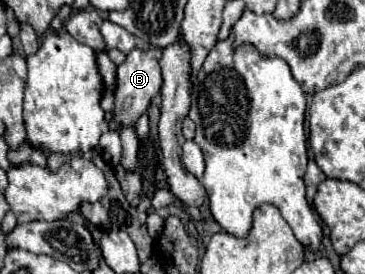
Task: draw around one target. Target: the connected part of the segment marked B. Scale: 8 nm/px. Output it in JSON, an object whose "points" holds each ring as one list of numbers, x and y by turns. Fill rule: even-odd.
{"points":[[152,47,148,51,134,49,126,55,126,61,118,67,116,91,114,91,114,119,118,123,118,129,136,125,138,117,142,113,146,113,152,97,156,93,160,93,160,87,162,87,162,73,160,73,160,65,158,65,160,55,162,55,162,49,156,49,156,47]]}

